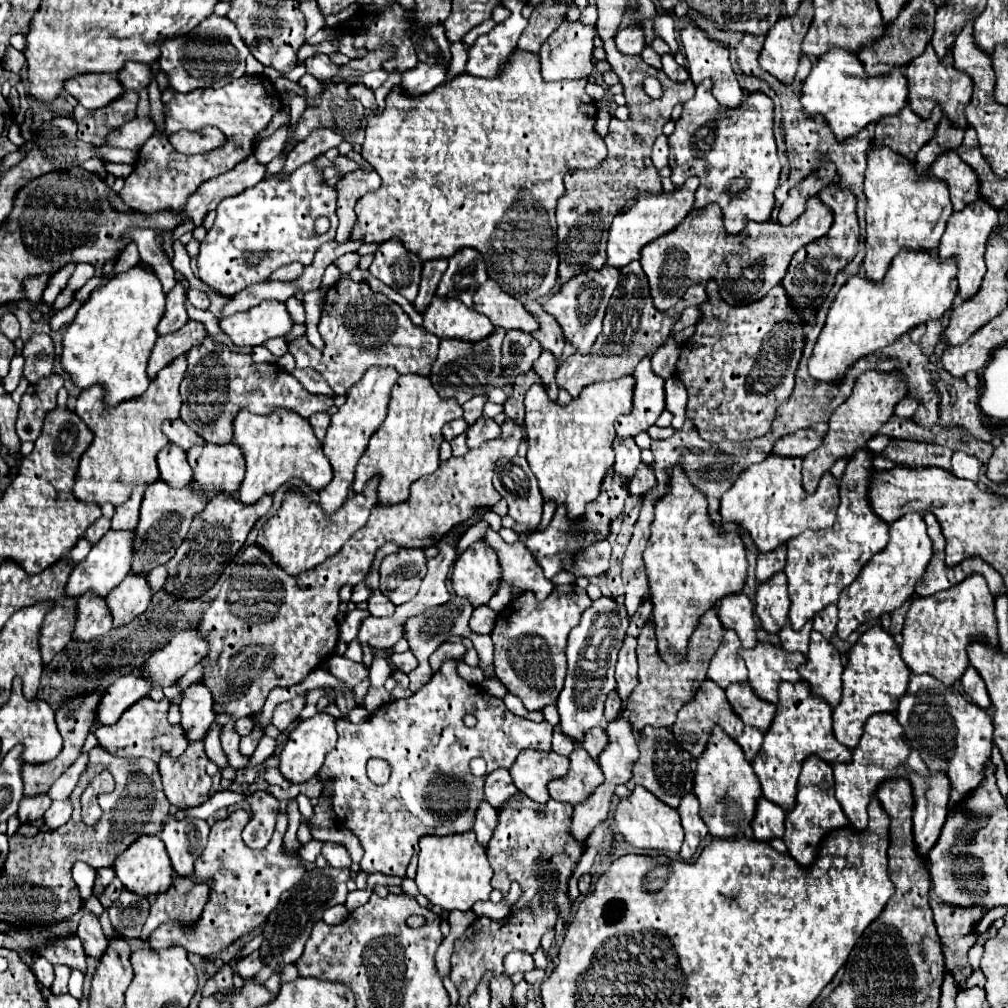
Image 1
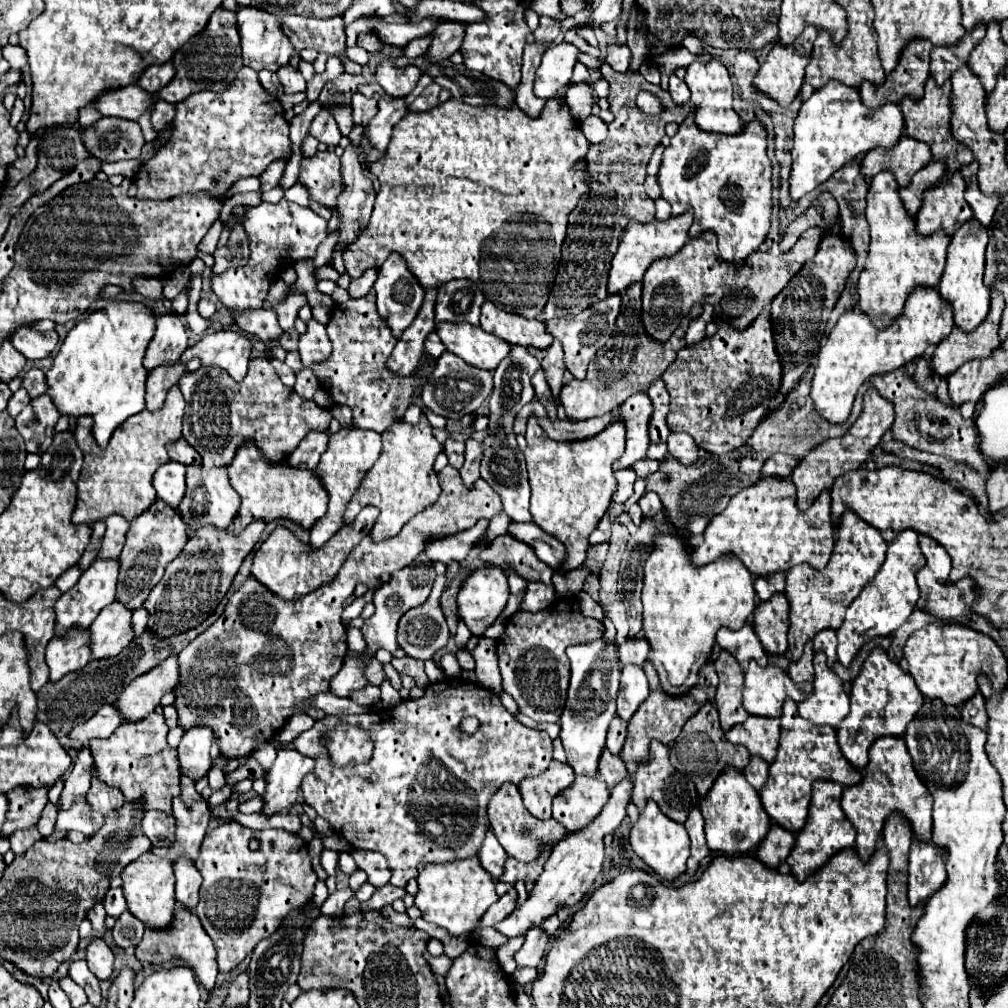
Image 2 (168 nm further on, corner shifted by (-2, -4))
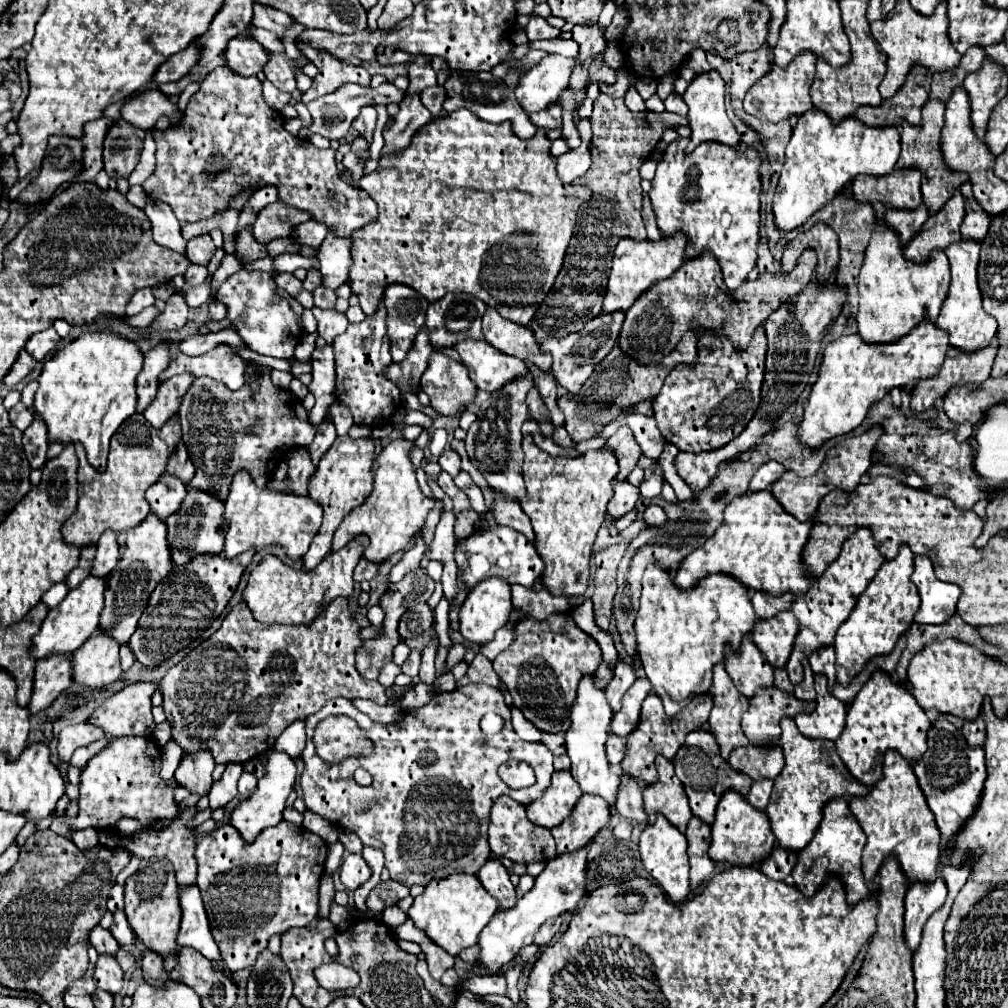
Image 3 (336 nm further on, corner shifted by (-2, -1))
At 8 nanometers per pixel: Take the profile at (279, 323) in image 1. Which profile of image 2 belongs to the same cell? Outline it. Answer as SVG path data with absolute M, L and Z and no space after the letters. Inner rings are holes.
M223 329L211 335L205 335L195 345L187 347L181 355L181 361L187 363L193 357L199 357L205 367L221 367L235 381L241 381L247 375L247 363L251 355L253 339L241 329Z

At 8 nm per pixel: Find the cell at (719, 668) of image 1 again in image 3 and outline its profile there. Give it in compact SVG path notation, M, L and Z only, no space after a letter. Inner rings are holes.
M715 666L711 696L713 710L709 716L709 732L719 744L721 758L727 760L735 748L749 746L747 736L741 730L741 718L749 708L749 702L735 690L735 684L725 672L725 666Z

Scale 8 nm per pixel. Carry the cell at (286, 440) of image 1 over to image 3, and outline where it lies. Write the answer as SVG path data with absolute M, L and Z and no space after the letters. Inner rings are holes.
M239 472L233 478L229 498L225 502L225 558L235 558L249 548L255 548L257 552L263 546L283 546L287 550L287 556L295 562L305 556L309 550L309 544L313 536L319 532L321 526L321 508L317 502L311 502L309 496L291 496L283 492L275 492L271 488L257 490L257 486L251 482L251 476L247 472Z

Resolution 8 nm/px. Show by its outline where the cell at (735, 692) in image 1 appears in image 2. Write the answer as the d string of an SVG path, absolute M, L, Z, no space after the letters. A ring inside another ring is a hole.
M749 715L745 723L733 725L727 731L727 739L731 743L745 745L751 755L759 755L771 763L779 743L779 719Z

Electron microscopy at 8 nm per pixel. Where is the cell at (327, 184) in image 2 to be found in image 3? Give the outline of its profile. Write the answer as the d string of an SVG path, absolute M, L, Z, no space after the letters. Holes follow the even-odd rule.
M227 66L211 70L205 76L205 80L201 82L199 92L191 96L187 110L185 110L183 126L169 128L169 130L155 130L153 138L157 144L157 152L155 152L157 168L143 182L143 188L151 200L169 204L181 224L207 220L215 212L225 210L231 196L237 196L239 190L263 188L265 184L267 186L271 184L277 188L279 202L283 202L285 206L309 212L313 220L325 224L327 230L335 232L341 238L351 236L355 230L363 228L365 224L375 222L375 218L377 218L377 204L371 200L371 196L365 194L365 190L355 190L353 186L347 186L339 180L335 158L333 158L335 150L331 150L331 148L321 150L321 148L313 146L309 140L291 136L283 128L281 114L277 110L269 108L263 100L261 84L259 84L257 76L243 78L243 76L237 76L231 70L227 70ZM331 192L343 192L347 198L347 204L337 206L337 208L331 206L331 200L329 200Z

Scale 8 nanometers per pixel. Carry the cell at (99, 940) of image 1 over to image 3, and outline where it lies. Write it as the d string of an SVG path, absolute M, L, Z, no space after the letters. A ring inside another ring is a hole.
M99 956L97 966L95 966L95 974L93 974L95 986L99 990L119 994L123 988L123 976L125 974L113 956Z

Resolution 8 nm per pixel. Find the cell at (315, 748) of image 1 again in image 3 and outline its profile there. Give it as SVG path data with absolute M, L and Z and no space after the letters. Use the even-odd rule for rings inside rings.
M275 750L269 752L269 762L267 762L267 774L259 780L259 786L257 786L257 792L253 792L247 800L243 800L233 812L231 812L231 820L229 824L241 834L243 842L245 844L251 844L265 828L269 826L277 826L283 816L283 808L285 808L285 800L287 796L291 794L293 790L293 784L295 784L295 774L297 774L297 768L295 768L295 762L291 758L287 758L285 754L279 754Z

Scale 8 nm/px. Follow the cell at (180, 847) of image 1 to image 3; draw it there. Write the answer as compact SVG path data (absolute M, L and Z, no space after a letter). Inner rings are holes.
M189 886L187 890L179 892L181 896L181 910L183 910L183 918L181 918L181 930L177 940L181 940L181 946L191 946L195 950L199 950L211 964L215 972L221 972L225 978L229 978L235 986L235 978L233 972L225 966L223 956L211 936L209 930L209 920L201 902L201 894L197 886Z

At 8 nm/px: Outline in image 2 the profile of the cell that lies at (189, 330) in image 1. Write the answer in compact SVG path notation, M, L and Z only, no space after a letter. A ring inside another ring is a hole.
M175 361L169 365L159 365L159 367L151 369L149 377L147 377L147 395L145 395L147 409L151 409L151 411L161 409L167 389L171 389L185 371L187 371L187 365L181 361Z

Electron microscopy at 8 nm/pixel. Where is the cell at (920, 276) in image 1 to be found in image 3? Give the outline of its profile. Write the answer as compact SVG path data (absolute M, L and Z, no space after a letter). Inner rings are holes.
M921 322L907 338L889 346L865 344L857 334L841 336L827 344L819 378L811 388L805 416L797 430L799 444L817 452L827 440L853 432L865 420L869 408L883 400L893 388L911 388L919 380L933 378L943 366L947 348L947 334L931 322Z

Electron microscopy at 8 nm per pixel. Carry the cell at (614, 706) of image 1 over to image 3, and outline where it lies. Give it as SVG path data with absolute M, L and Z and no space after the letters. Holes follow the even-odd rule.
M609 734L605 746L607 746L607 760L609 760L609 764L611 766L619 764L623 760L625 752L627 752L627 740L625 738L619 738L615 734Z

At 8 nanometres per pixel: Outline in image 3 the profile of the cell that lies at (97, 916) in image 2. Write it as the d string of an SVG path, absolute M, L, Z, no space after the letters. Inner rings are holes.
M97 926L97 930L91 932L91 944L97 950L97 954L111 954L115 956L119 950L119 944L111 938L109 930L103 930L101 926Z

